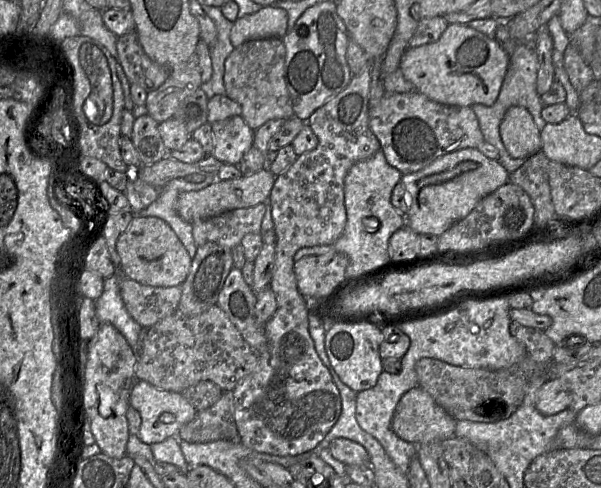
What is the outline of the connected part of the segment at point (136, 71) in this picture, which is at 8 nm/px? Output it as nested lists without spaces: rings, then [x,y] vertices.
[[[135,30],[117,38],[116,50],[116,59],[130,84],[138,84],[147,92],[160,87],[171,73],[170,67],[163,66],[146,55]]]

